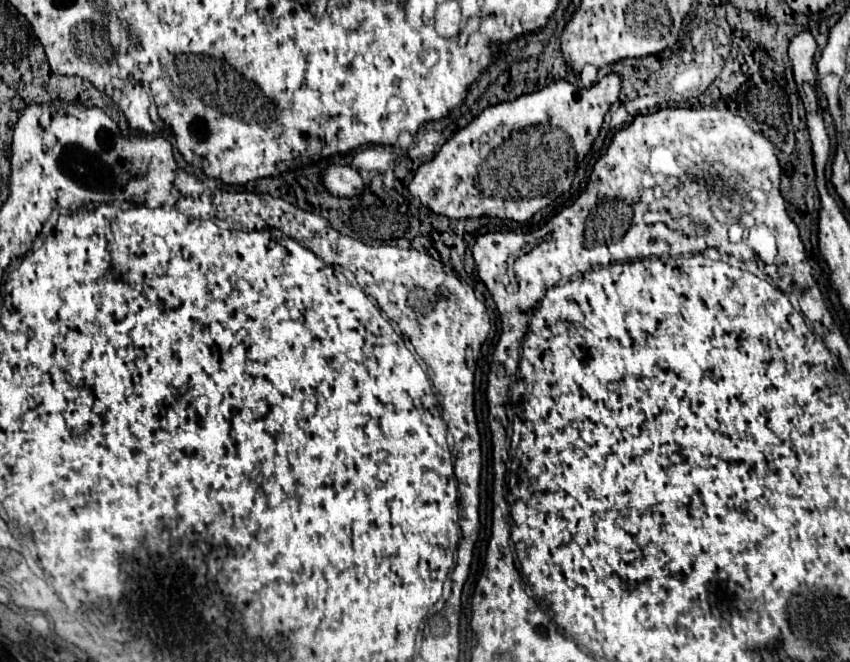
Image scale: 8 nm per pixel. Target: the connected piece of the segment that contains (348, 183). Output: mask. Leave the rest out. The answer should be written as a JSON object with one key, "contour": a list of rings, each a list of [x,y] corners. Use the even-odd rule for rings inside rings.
{"contour":[[[328,165],[322,171],[322,185],[336,197],[356,197],[364,189],[358,171],[346,165]]]}

